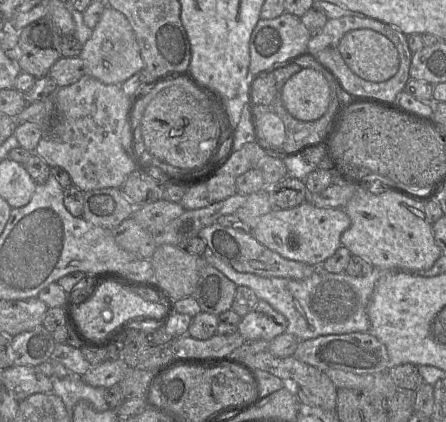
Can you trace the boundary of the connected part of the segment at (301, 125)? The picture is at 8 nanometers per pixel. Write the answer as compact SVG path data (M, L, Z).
M322 67L321 74L329 84L329 106L326 112L317 120L302 121L294 118L284 107L282 94L276 92L276 99L269 105L262 105L255 108L255 121L260 142L269 148L278 148L284 152L297 150L298 148L315 144L322 136L329 119L335 109L336 102L339 101L339 83L334 75Z

